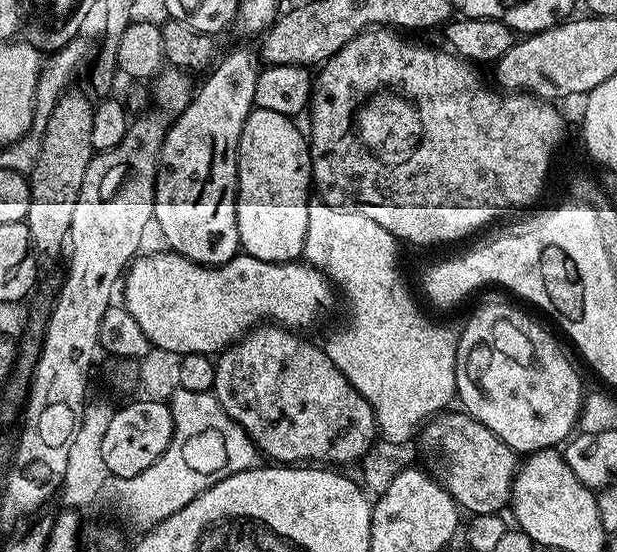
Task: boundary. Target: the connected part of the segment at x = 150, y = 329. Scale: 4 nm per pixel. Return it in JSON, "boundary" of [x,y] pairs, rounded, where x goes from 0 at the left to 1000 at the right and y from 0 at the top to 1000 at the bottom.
{"boundary":[[[279,455],[266,457],[267,458],[248,458],[243,466],[233,466],[233,462],[224,464],[220,471],[211,478],[199,502],[199,524],[203,516],[201,558],[207,560],[209,567],[219,574],[219,585],[225,585],[232,607],[238,607],[243,627],[253,629],[256,634],[267,634],[292,643],[352,643],[360,636],[370,634],[379,621],[389,620],[392,612],[395,612],[391,609],[394,609],[408,589],[417,589],[421,582],[444,582],[444,585],[449,587],[444,591],[460,592],[468,600],[494,600],[488,596],[498,594],[499,589],[519,571],[520,558],[524,558],[538,538],[543,538],[541,525],[536,522],[535,511],[530,507],[527,496],[522,495],[520,489],[509,487],[494,476],[444,480],[402,462],[386,462],[368,480],[340,484],[335,480],[319,480],[314,473],[306,473],[303,467],[293,466],[288,458]]]}

